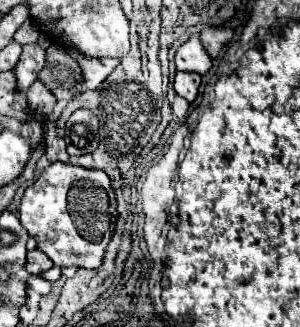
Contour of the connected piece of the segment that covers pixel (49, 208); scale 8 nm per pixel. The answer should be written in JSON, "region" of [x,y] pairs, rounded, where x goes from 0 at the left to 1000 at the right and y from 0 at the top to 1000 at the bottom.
{"region":[[[173,495],[80,587],[60,667],[127,740],[180,813],[260,813],[313,826],[340,807],[353,752],[387,697],[387,599],[347,520],[293,520],[213,495]]]}

